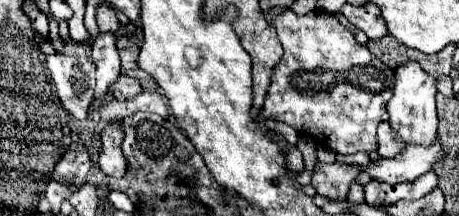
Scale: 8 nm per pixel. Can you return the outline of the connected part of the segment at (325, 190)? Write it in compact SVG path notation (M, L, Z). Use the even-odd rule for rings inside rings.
M318 162L314 166L312 186L316 188L318 194L322 194L330 200L344 200L350 184L354 182L354 178L358 178L360 172L362 172L362 168L358 164L340 164L340 162L324 164L324 162Z

